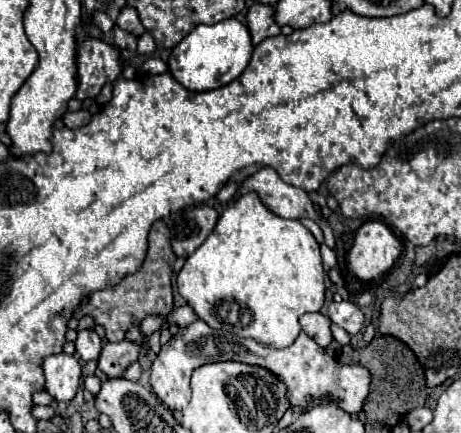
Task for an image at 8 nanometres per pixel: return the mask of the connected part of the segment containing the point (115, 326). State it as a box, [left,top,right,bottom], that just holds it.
[79,221,173,341]

